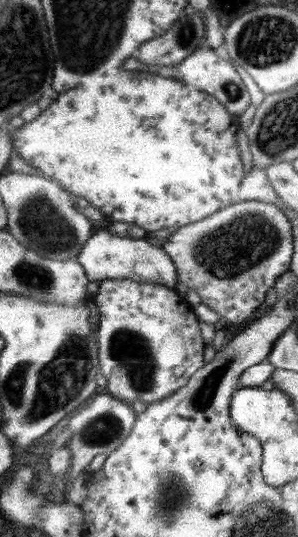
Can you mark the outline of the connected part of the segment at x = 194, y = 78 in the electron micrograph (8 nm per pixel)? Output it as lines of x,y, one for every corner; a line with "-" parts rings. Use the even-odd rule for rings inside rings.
203,45
197,48
190,56
176,65
176,68
179,70
182,83
191,85
193,88
215,97
215,100
223,105
231,116
237,115
237,117
240,117
251,105
249,92
245,88
239,73
233,67
233,63
219,57
215,50
209,47

